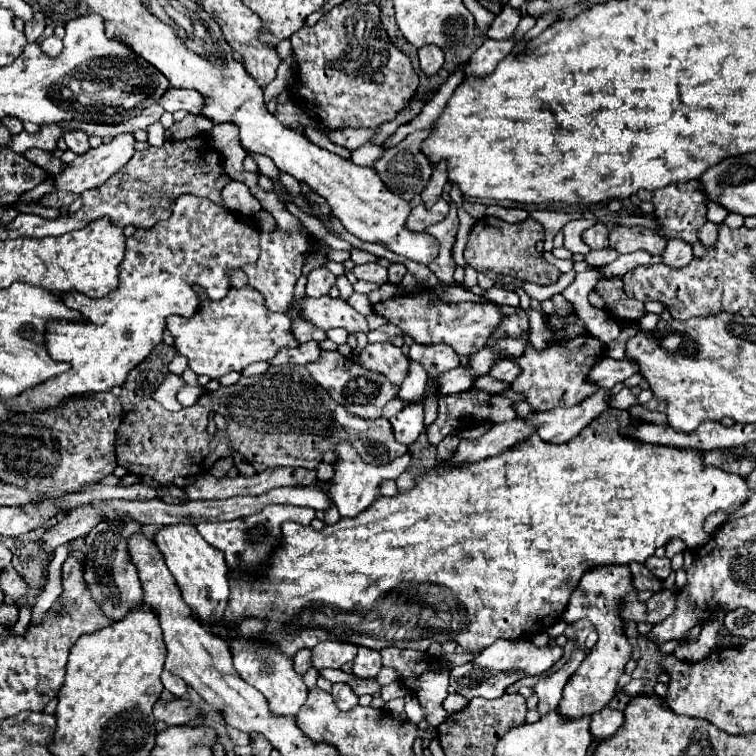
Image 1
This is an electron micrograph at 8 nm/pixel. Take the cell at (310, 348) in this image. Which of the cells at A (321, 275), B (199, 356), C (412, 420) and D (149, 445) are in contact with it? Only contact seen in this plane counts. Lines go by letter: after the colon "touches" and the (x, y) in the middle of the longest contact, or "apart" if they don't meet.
A: apart
B: touches (281, 349)
C: apart
D: touches (288, 363)

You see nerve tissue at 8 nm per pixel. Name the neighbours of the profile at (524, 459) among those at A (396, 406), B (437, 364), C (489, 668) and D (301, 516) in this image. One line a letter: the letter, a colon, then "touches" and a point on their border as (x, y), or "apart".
A: apart
B: apart
C: touches (496, 640)
D: touches (275, 549)

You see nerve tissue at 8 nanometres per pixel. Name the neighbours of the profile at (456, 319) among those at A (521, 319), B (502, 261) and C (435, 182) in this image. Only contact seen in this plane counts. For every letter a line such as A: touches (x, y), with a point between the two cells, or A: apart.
A: touches (498, 326)
B: apart
C: apart

